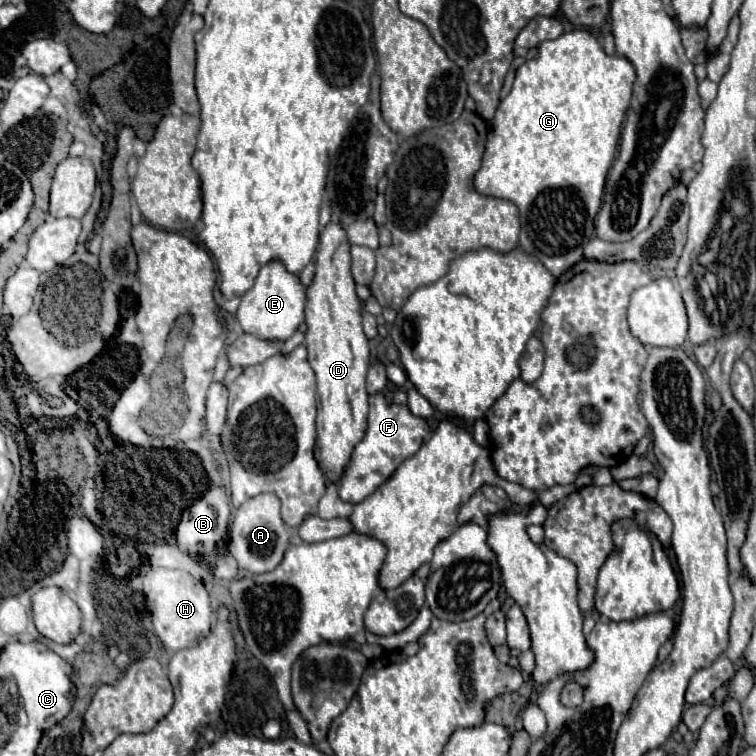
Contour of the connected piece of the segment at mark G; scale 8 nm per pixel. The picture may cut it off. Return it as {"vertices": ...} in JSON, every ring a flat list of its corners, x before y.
{"vertices":[[570,30,564,32,562,36,558,36,556,40,544,40,538,46,538,54,532,60,526,60,518,70,516,70,516,78,512,84,510,94,500,102,494,118,492,118,492,132,488,134,486,140,486,152,482,158,482,166,474,176,474,186,480,194,486,196,496,196,496,198,506,198,510,202,514,202,520,210,520,220,522,220,522,248,536,256,550,272,552,276,560,276,564,274,568,268,572,268,576,262,582,260,582,250,588,244,588,240,594,236,594,216,602,204,602,192,604,192,604,182,606,182,606,174,608,168,616,156,618,150,618,138,620,138,620,130,622,130,622,122,630,104,630,96,632,96,632,86,636,80,636,72,634,66,628,58,614,54,608,56,602,48,602,44,596,40,594,34,590,34,588,30]]}

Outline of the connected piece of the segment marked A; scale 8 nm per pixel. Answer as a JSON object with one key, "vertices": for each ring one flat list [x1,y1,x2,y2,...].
{"vertices":[[264,492,264,494,250,498,248,502,244,502,236,510,236,516,228,530,228,536,230,536,228,550,236,558,240,568,244,568,252,574,264,574,264,572,274,570,282,562,286,548,290,546,290,536,284,526,282,516,280,516,278,496,274,492]]}

